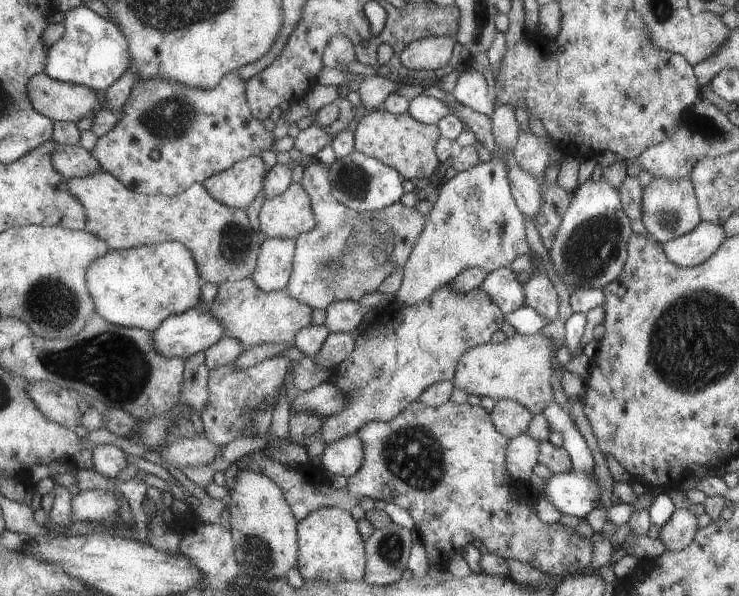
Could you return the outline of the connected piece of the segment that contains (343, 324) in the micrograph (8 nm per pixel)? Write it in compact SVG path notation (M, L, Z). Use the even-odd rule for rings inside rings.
M353 300L332 302L325 311L327 312L325 325L330 333L356 332L357 326L369 312L366 307Z

